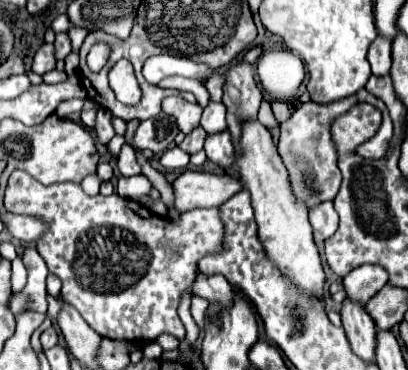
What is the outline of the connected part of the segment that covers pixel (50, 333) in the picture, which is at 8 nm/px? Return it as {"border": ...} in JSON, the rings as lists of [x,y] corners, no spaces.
{"border":[[[50,326],[48,330],[44,330],[42,336],[40,336],[40,342],[42,342],[42,348],[44,348],[44,350],[56,346],[56,344],[58,344],[58,332],[56,332],[56,328]]]}

